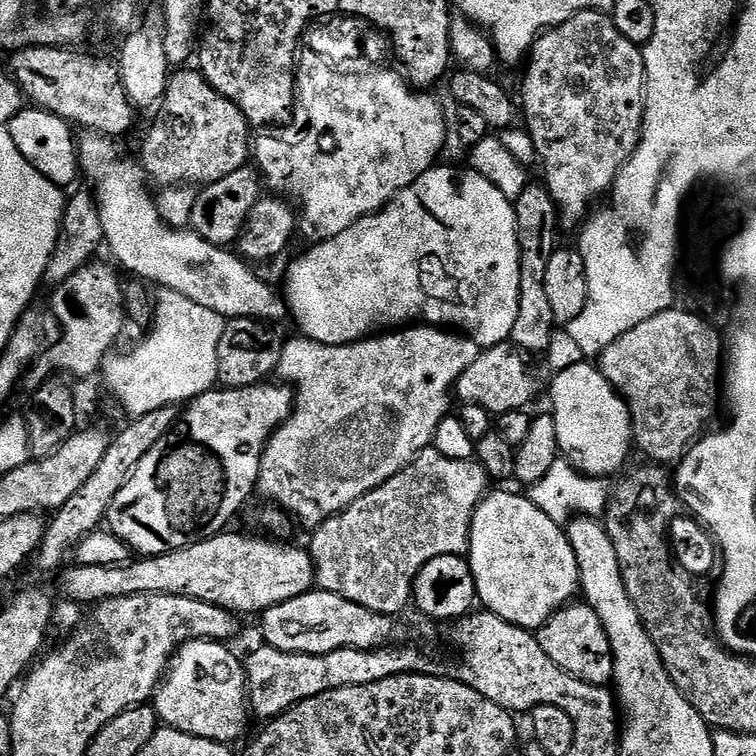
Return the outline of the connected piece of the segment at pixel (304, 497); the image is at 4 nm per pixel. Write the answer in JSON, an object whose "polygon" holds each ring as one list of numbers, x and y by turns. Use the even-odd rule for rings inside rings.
{"polygon":[[418,324,391,332,365,337,350,344,316,343,313,339,305,336,297,336,298,338,286,340,283,343,276,374,283,383,286,383,293,390,293,408,291,414,276,429,275,434,271,436,264,448,259,468,257,493,262,494,272,502,276,502,275,505,279,509,282,509,287,515,291,516,292,514,298,518,302,525,308,527,308,530,319,528,330,517,356,502,363,494,384,485,394,474,400,473,406,466,412,464,418,453,431,447,431,444,435,441,438,426,451,411,450,398,452,399,458,378,466,372,467,367,480,356,482,351,480,345,467,336,436,326]]}

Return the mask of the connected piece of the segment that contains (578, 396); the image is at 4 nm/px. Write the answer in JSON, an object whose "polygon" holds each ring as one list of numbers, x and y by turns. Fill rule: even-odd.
{"polygon":[[572,364,569,368,564,368,552,380,552,408,550,415,554,418,554,426,558,426,558,442,563,459,567,460,577,472,583,472,586,476,598,476,601,478,612,478,612,475,623,466,628,460,628,451,633,451,634,437,632,435,632,415,628,412,626,403,617,392,616,387,611,384,601,373,599,367,588,364]]}

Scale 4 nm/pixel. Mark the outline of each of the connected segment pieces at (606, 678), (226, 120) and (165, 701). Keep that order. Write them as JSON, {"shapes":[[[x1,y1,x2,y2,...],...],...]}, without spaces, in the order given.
{"shapes":[[[573,602,559,608,546,623,535,633,538,646,546,653,549,665,557,664,561,673,571,679,584,680,588,684,608,686,613,683,612,647,610,638,590,605,583,602]],[[184,66,169,75,162,101,164,113,153,122,138,155,157,189,222,182,226,174,249,163,254,148,254,132,242,110,222,98,200,71,190,69]],[[191,640,178,649,166,673,166,679,154,693,154,707,161,725,212,740,216,744,235,745,235,740,248,728,250,701,246,687,246,668,227,643,219,640]]]}

